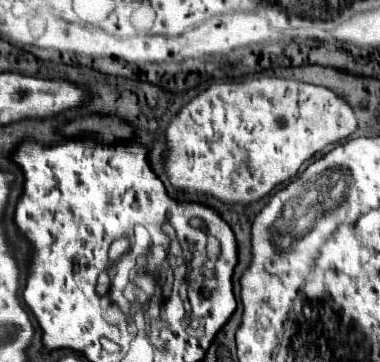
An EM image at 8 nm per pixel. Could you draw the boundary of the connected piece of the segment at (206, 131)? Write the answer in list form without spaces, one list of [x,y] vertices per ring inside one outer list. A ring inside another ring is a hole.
[[[255,74],[242,80],[220,82],[210,85],[188,105],[184,105],[178,115],[170,121],[166,131],[170,155],[166,161],[166,171],[170,183],[182,191],[208,193],[224,203],[248,205],[266,197],[276,185],[292,179],[302,163],[314,153],[322,151],[330,143],[348,139],[358,129],[358,119],[348,105],[348,101],[334,91],[297,81],[294,78]],[[348,119],[348,127],[342,131],[342,123]]]

